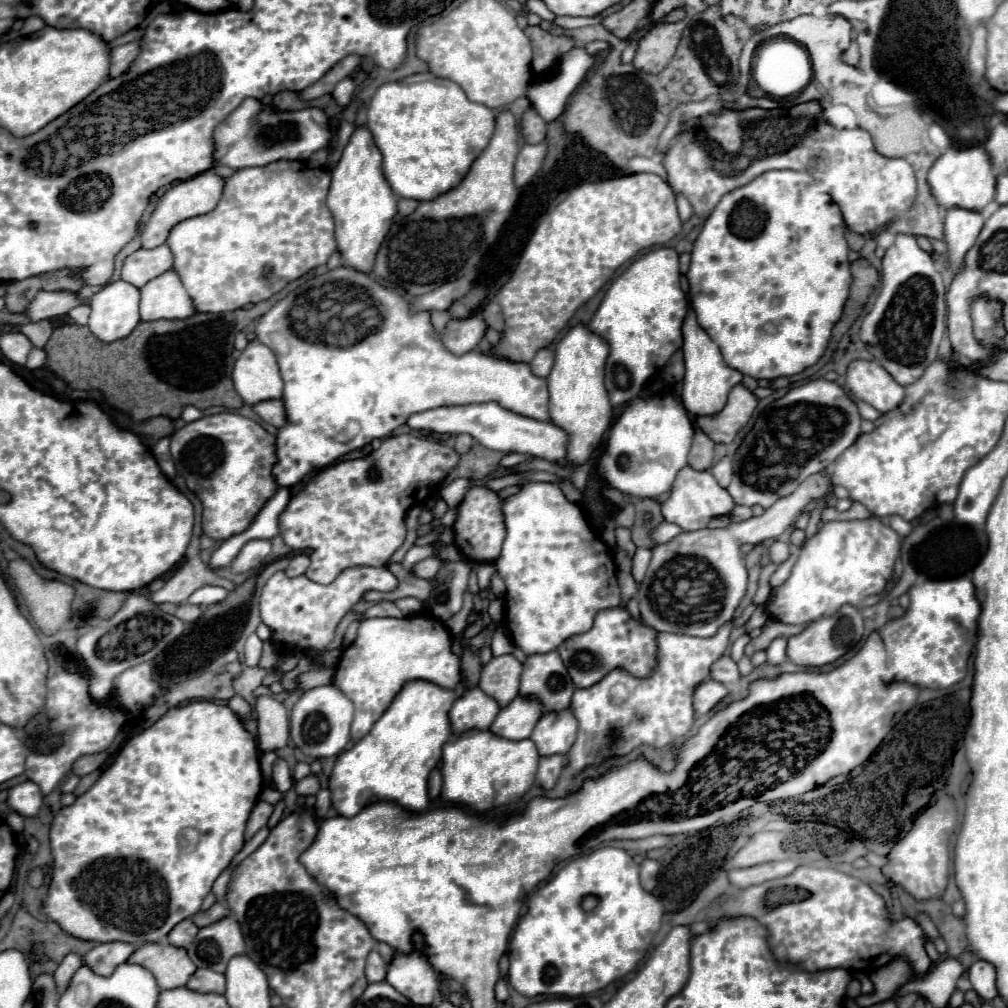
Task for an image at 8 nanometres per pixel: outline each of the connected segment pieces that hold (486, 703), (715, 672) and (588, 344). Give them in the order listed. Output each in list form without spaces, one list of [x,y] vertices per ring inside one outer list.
[[[480,687],[468,689],[450,709],[450,723],[454,735],[460,735],[468,729],[488,729],[496,719],[500,705],[496,699],[488,697]]]
[[[722,655],[718,661],[712,663],[710,667],[710,677],[718,683],[734,683],[740,679],[740,673],[738,673],[738,667],[736,663],[728,657],[728,655]]]
[[[582,323],[568,329],[568,333],[556,343],[556,361],[552,373],[548,375],[548,409],[552,423],[562,427],[570,435],[568,461],[578,465],[588,461],[612,419],[612,405],[604,387],[604,365],[608,353],[610,345]]]

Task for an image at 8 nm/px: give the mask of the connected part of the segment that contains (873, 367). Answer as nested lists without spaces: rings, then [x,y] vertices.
[[[852,361],[848,365],[844,381],[858,399],[870,403],[880,413],[896,409],[904,399],[904,387],[898,385],[876,361]]]

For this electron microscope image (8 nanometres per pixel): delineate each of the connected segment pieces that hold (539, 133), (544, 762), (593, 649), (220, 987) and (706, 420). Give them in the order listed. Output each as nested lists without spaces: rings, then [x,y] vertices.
[[[532,107],[522,115],[522,133],[526,143],[540,143],[546,139],[546,121]]]
[[[548,755],[540,757],[540,767],[538,767],[538,783],[546,789],[552,789],[560,771],[564,767],[564,755]]]
[[[614,607],[598,611],[592,629],[566,639],[558,647],[558,653],[572,677],[574,687],[578,689],[596,685],[614,669],[624,669],[632,677],[648,679],[656,669],[656,653],[658,653],[656,637],[658,637],[656,629],[646,625],[642,619],[634,619],[624,607]]]
[[[196,969],[186,987],[200,993],[224,993],[224,975],[212,969]]]
[[[736,385],[730,391],[722,411],[714,415],[696,417],[692,427],[704,431],[714,443],[732,443],[740,427],[750,419],[752,411],[756,409],[756,403],[758,399],[748,389],[744,389],[742,385]]]

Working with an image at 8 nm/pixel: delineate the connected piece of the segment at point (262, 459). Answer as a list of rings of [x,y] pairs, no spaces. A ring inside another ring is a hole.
[[[216,413],[186,423],[170,435],[170,453],[176,473],[184,477],[186,487],[204,507],[202,531],[210,539],[224,541],[244,531],[262,505],[278,491],[278,485],[270,473],[276,463],[274,435],[242,415]]]

